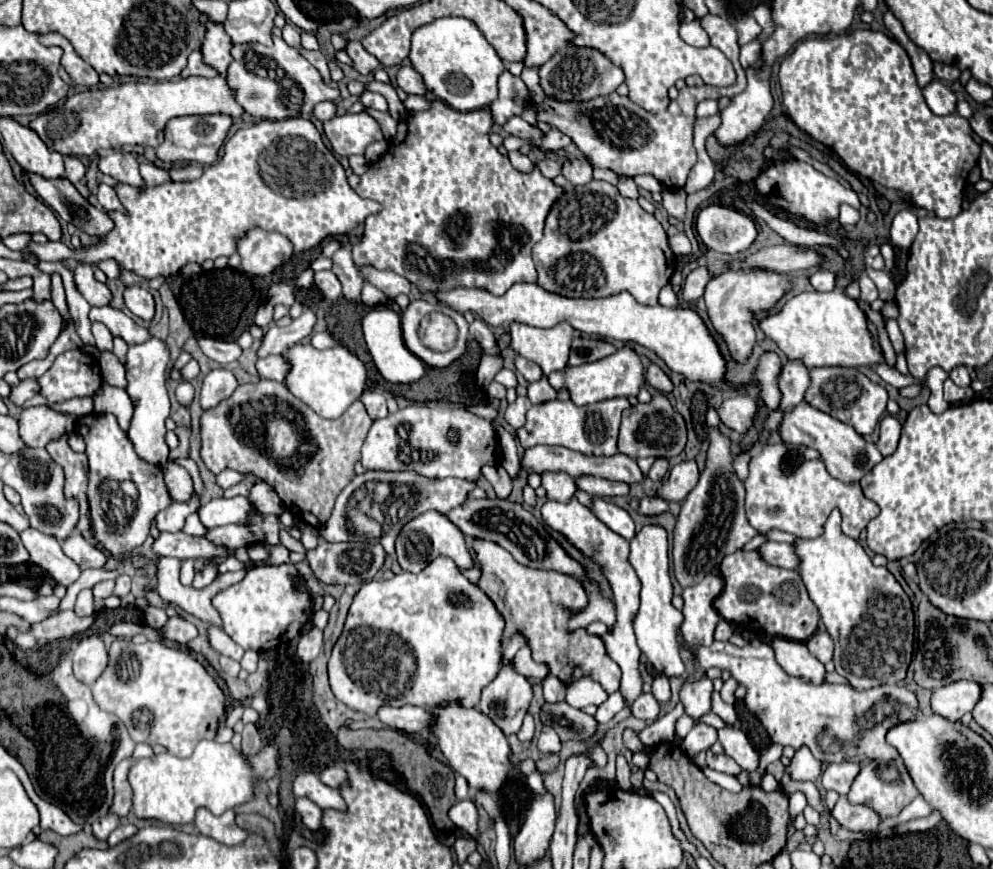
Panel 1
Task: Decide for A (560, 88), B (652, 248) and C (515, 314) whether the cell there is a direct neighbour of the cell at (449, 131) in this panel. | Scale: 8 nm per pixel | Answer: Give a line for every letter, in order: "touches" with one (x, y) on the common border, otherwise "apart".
A: apart
B: touches (542, 236)
C: touches (484, 288)

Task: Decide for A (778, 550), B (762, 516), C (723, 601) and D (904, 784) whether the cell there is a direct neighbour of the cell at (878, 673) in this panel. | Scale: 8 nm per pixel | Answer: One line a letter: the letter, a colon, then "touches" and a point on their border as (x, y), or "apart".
A: touches (797, 556)
B: touches (825, 523)
C: touches (808, 594)
D: apart

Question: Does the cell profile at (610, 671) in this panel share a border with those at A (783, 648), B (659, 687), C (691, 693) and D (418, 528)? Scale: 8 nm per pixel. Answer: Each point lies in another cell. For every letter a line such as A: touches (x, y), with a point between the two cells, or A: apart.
A: apart
B: apart
C: apart
D: touches (470, 550)

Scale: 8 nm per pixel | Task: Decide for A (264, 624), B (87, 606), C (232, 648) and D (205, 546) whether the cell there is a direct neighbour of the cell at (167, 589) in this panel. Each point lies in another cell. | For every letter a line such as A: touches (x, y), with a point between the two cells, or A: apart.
A: touches (218, 592)
B: apart
C: touches (215, 625)
D: touches (170, 556)

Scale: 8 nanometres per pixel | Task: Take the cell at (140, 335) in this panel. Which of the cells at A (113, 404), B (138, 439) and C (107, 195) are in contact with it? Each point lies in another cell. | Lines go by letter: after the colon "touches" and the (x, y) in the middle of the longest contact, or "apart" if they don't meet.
A: apart
B: touches (140, 342)
C: apart

